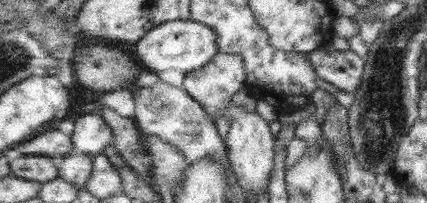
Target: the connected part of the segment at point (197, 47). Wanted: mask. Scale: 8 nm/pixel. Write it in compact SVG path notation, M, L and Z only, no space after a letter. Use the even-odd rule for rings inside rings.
M175 20L153 28L132 46L132 50L144 68L152 73L175 68L188 75L206 67L220 54L219 36L215 28L200 21Z

